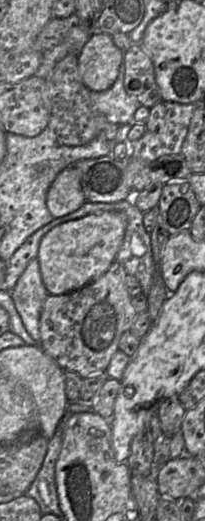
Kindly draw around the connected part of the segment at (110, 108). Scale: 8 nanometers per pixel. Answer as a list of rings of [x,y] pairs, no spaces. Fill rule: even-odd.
[[[122,63],[118,76],[109,89],[89,93],[93,108],[103,114],[110,123],[118,125],[134,124],[134,113],[142,106],[135,97],[125,91],[124,78],[125,67]]]

